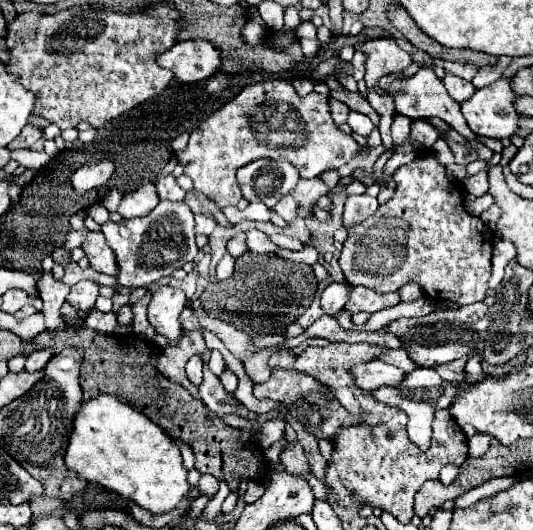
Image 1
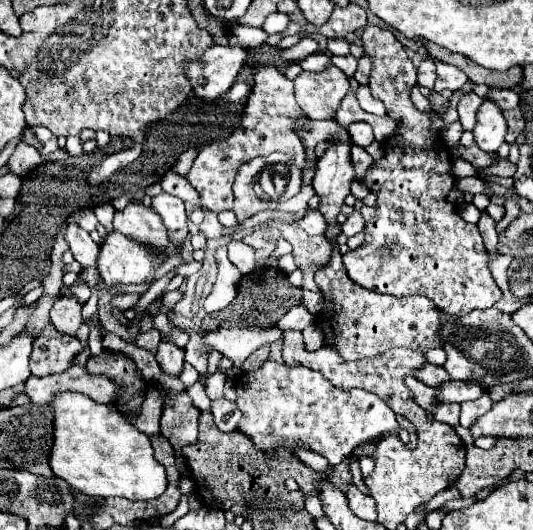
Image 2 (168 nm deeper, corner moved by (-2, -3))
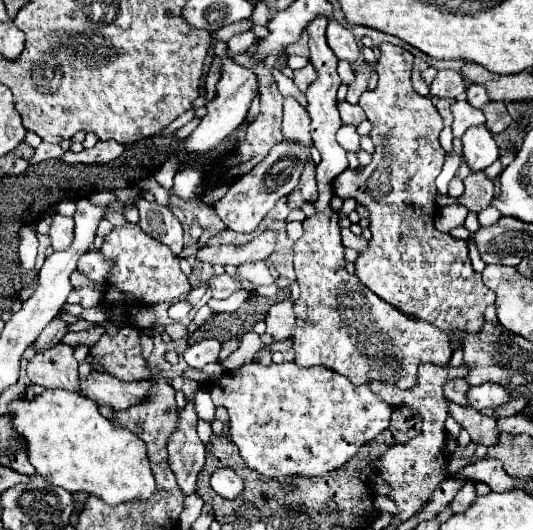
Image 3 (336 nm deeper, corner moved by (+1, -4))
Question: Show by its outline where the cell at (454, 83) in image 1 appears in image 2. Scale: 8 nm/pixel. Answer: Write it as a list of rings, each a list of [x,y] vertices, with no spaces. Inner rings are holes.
[[[470,91],[470,93],[462,93],[460,101],[458,101],[458,115],[460,115],[460,123],[466,131],[472,131],[476,125],[476,111],[482,105],[482,99]]]

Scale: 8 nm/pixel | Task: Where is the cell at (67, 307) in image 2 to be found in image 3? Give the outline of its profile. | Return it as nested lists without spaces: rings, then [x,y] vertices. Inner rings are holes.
[[[53,318],[53,322],[49,322],[49,326],[45,326],[45,330],[37,336],[37,342],[33,342],[33,348],[37,352],[53,348],[55,344],[59,344],[59,340],[67,334],[67,324],[59,318]]]

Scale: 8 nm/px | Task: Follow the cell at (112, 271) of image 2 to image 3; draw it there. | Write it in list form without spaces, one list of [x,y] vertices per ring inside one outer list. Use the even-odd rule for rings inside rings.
[[[89,250],[85,256],[77,260],[77,270],[85,274],[93,282],[105,282],[111,270],[111,264],[103,260],[99,250]]]

